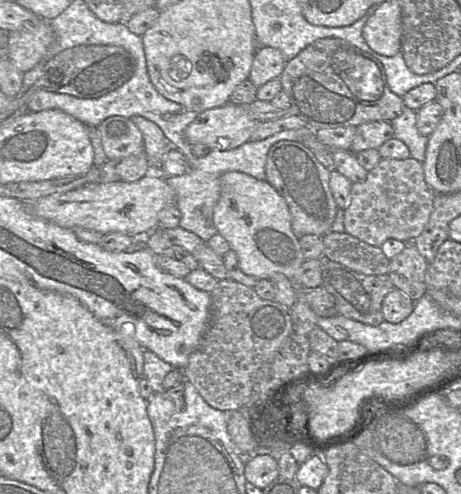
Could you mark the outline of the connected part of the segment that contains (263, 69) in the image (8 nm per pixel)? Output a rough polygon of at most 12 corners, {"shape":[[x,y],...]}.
{"shape":[[259,46],[249,79],[257,88],[279,79],[286,62],[279,49]]}

